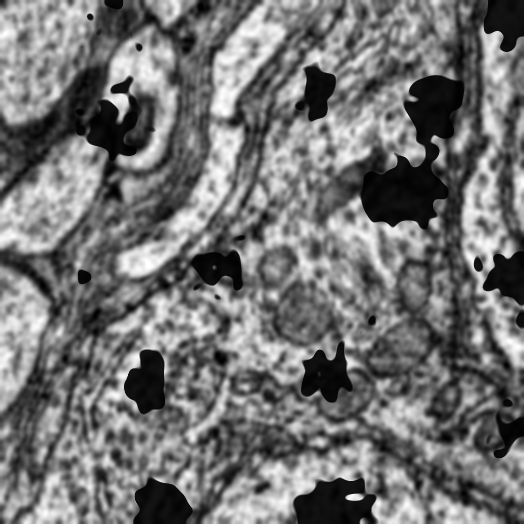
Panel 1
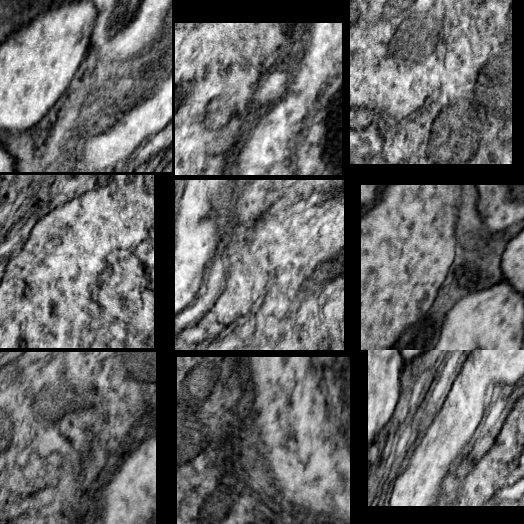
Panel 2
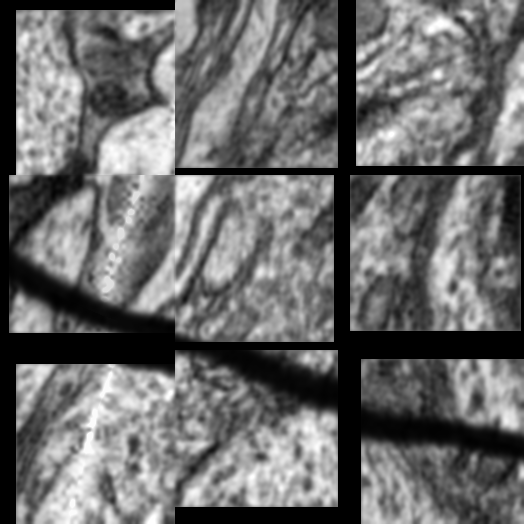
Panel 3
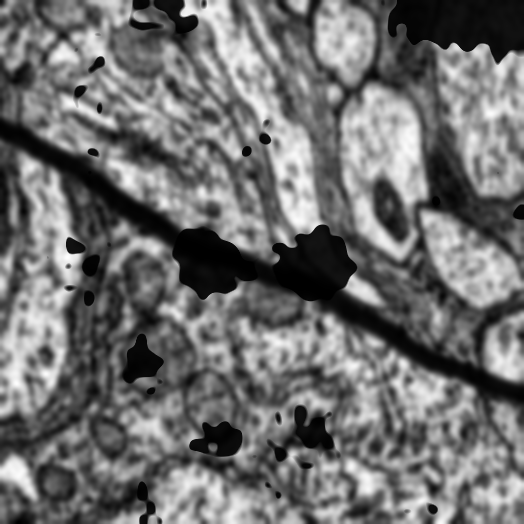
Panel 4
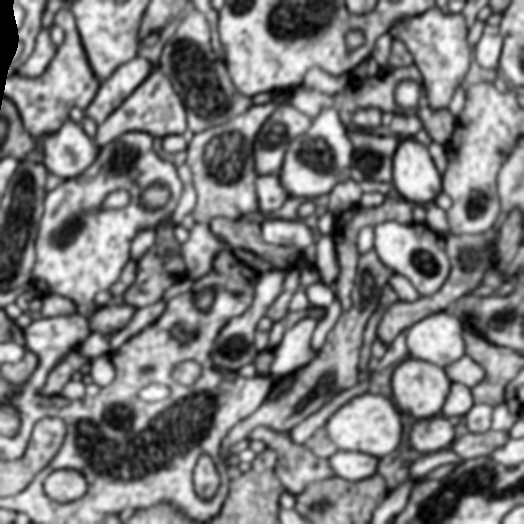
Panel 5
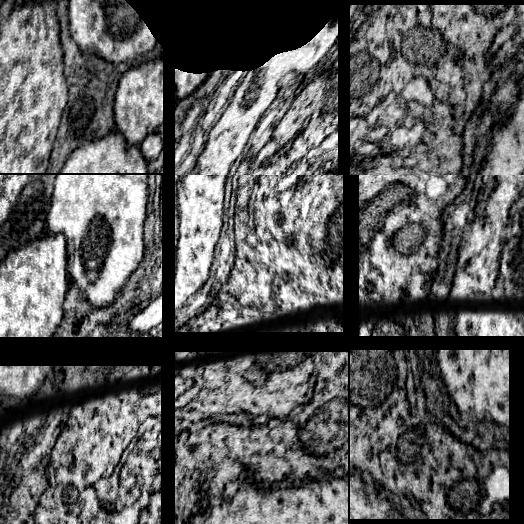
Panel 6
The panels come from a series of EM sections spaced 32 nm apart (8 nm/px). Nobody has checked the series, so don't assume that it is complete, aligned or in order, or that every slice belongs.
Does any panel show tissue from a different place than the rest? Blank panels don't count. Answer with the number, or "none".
5

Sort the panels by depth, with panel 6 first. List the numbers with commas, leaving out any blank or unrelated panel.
6, 4, 3, 2, 1

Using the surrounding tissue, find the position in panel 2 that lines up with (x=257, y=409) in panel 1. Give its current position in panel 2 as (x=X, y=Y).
(x=368, y=149)

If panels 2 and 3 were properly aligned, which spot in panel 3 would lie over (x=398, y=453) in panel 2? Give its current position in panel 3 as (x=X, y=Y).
(x=200, y=75)

